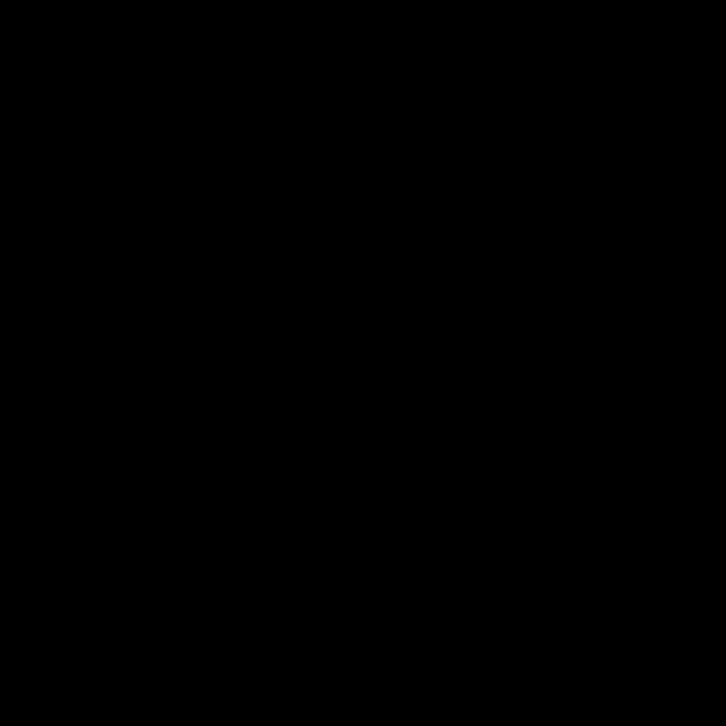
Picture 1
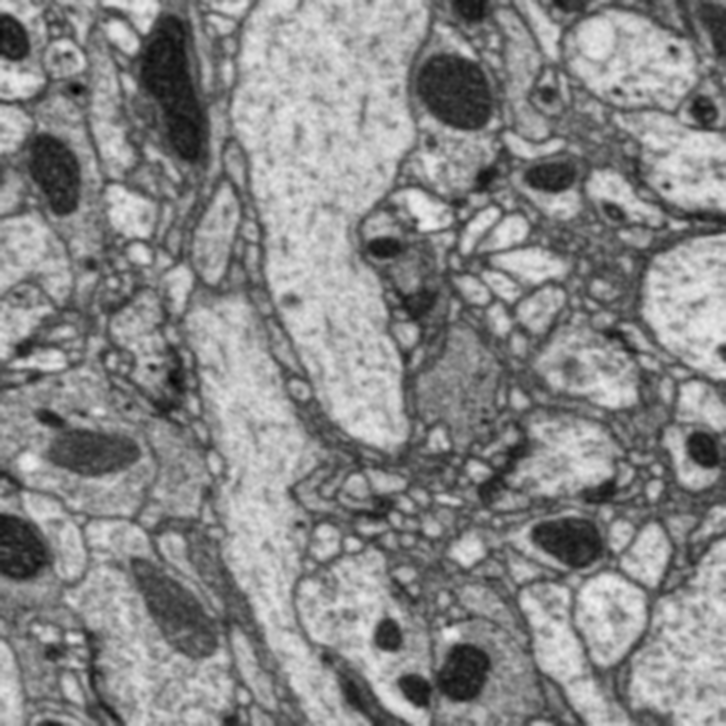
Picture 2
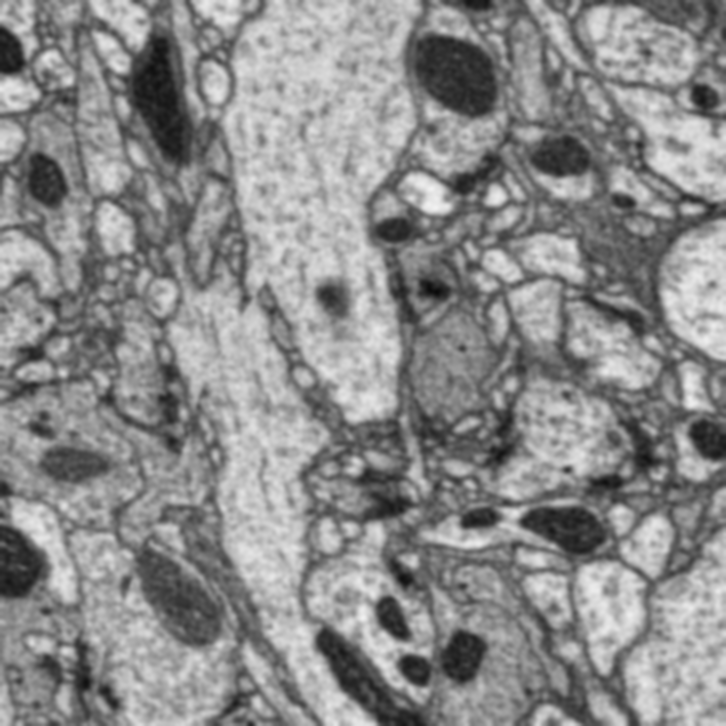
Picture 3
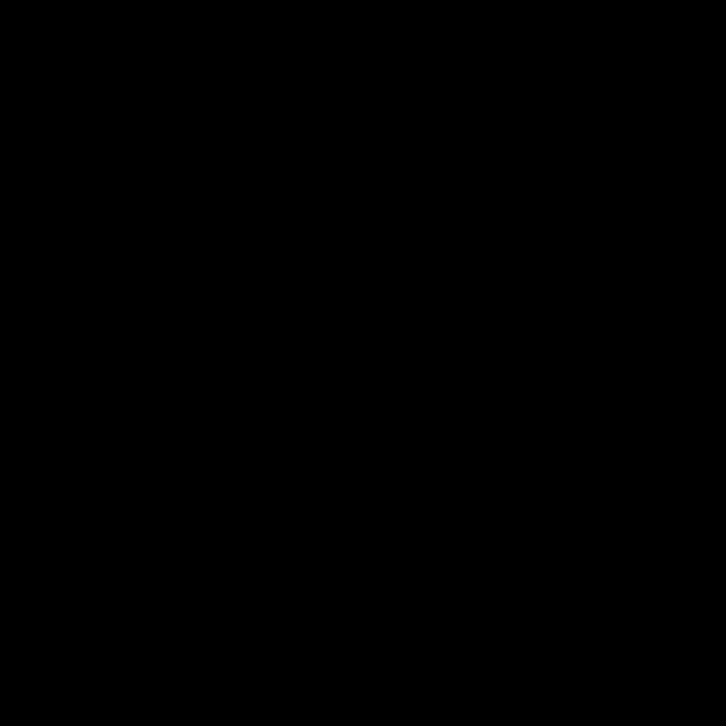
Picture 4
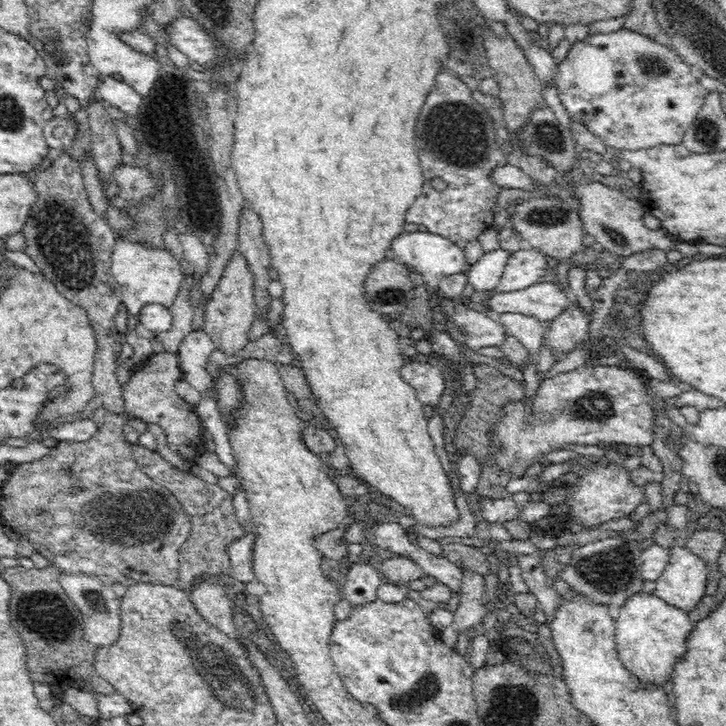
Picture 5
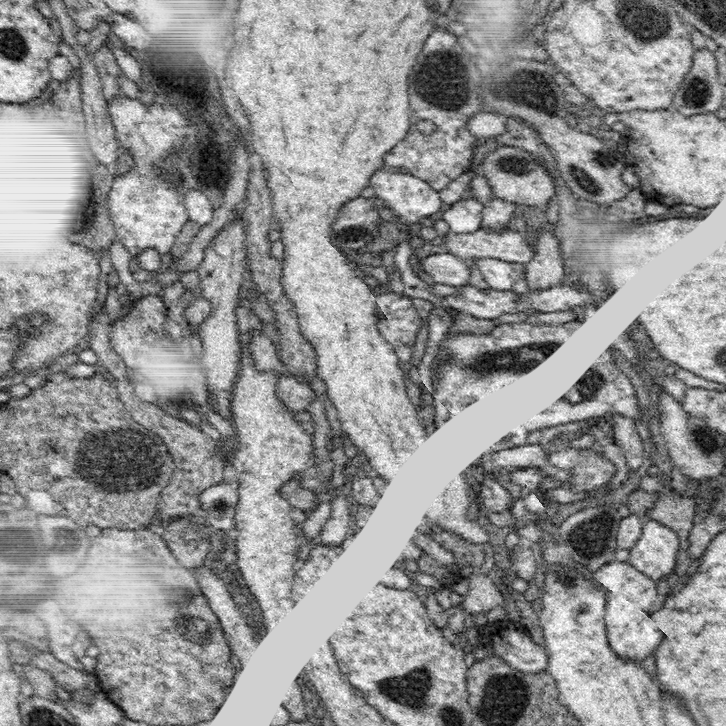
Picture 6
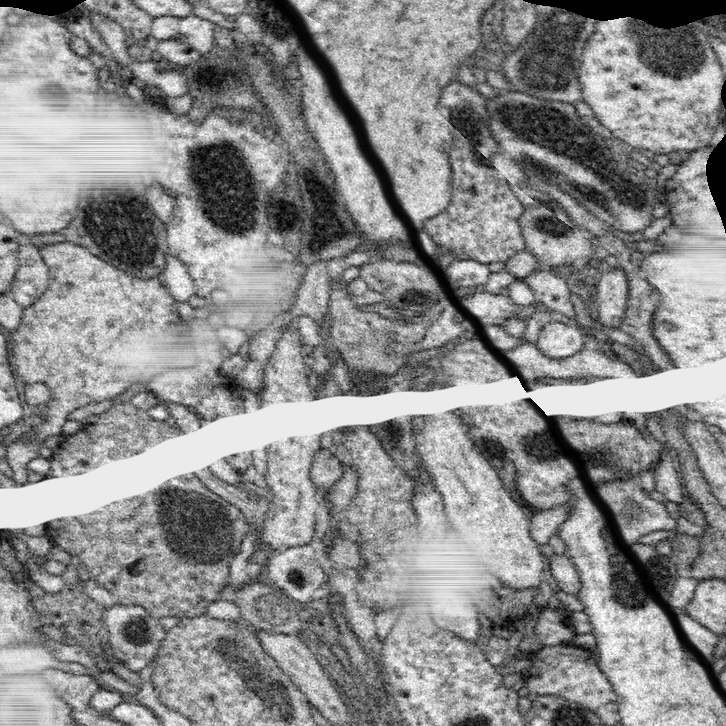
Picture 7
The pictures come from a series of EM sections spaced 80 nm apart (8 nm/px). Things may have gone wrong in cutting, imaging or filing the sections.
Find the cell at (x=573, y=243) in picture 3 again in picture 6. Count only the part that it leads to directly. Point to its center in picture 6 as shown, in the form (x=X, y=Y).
(x=480, y=245)

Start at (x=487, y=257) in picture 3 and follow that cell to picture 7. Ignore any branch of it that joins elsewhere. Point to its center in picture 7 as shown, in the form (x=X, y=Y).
(x=560, y=341)

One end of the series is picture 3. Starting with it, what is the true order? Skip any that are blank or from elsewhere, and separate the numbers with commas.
3, 2, 5, 6, 7

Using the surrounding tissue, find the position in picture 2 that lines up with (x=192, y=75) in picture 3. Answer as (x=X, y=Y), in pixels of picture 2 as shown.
(x=198, y=61)

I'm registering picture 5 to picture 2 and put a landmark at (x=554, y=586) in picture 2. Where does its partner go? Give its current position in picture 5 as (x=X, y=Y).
(x=587, y=619)

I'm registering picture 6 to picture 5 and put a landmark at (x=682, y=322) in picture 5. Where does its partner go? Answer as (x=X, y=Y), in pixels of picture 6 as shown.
(x=671, y=297)

